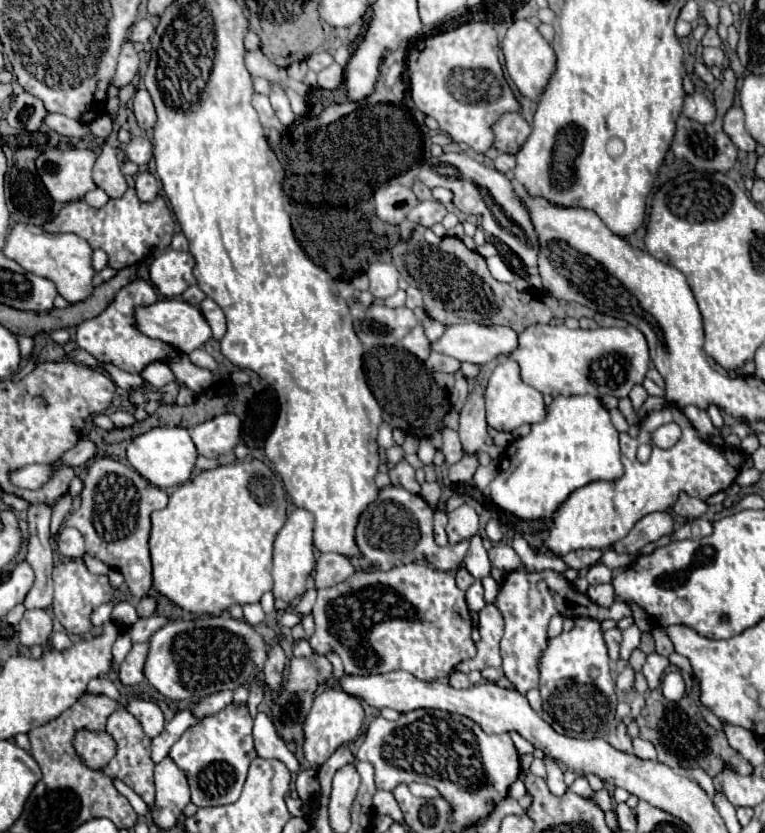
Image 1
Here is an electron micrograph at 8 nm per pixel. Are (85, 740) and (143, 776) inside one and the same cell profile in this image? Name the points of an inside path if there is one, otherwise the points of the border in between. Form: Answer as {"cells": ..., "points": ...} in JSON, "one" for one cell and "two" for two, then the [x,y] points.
{"cells":"two","points":[[104,768],[115,757],[117,750],[115,740],[106,732]]}

